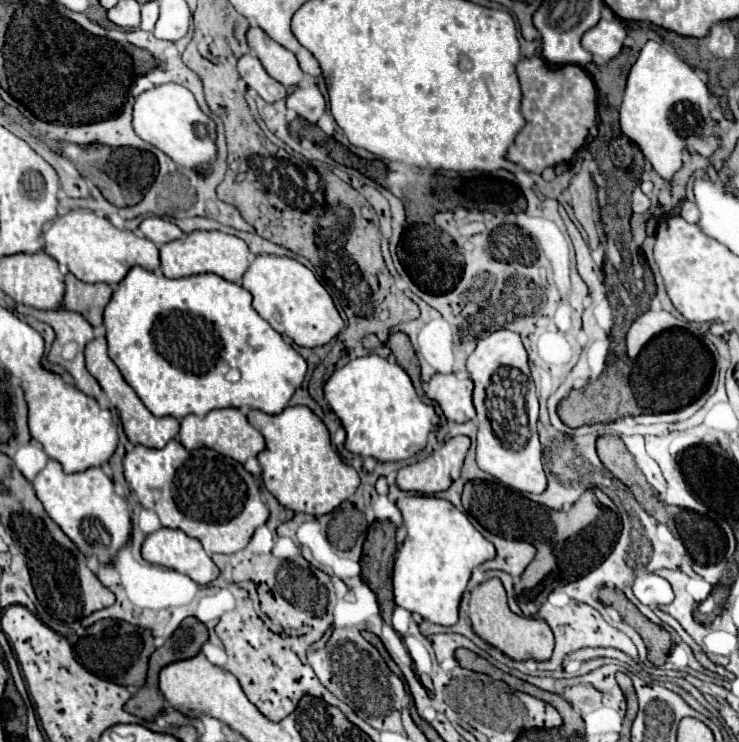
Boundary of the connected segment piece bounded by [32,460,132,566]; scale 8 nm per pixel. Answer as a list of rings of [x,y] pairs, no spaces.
[[[48,460],[46,468],[34,478],[32,486],[48,516],[62,528],[62,532],[78,546],[86,558],[96,556],[106,566],[114,564],[116,554],[126,546],[130,538],[132,516],[128,502],[114,492],[112,480],[100,468],[66,474],[56,460]]]

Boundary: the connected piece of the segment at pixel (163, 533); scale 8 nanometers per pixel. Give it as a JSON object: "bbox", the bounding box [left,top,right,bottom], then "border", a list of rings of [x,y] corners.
{"bbox":[142,528,220,586],"border":[[[160,528],[150,534],[142,544],[142,556],[152,564],[190,576],[200,586],[208,586],[220,576],[218,566],[202,544],[180,530]]]}

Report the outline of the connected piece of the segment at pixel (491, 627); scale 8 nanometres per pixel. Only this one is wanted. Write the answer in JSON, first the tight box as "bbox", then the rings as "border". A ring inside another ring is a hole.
{"bbox":[470,578,554,662],"border":[[[490,578],[470,592],[470,622],[474,632],[488,644],[500,648],[514,660],[538,660],[546,662],[554,650],[554,634],[550,626],[540,618],[524,618],[514,614],[506,604],[506,592],[498,578]]]}

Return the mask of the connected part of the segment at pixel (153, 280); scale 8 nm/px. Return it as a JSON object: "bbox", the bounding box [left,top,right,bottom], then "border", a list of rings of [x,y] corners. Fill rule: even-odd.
{"bbox":[104,266,306,416],"border":[[[134,266],[112,294],[104,310],[104,326],[112,362],[154,416],[206,416],[214,408],[254,408],[266,414],[280,414],[306,376],[306,360],[260,318],[252,308],[252,294],[216,274],[170,280]],[[232,368],[240,372],[236,382],[226,378]]]}

